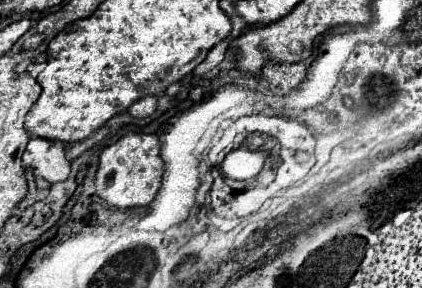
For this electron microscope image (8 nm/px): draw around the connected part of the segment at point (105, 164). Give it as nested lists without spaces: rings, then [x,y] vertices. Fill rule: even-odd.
[[[128,133],[100,153],[100,165],[96,171],[96,193],[114,207],[146,207],[156,197],[162,181],[160,141],[156,135]]]

